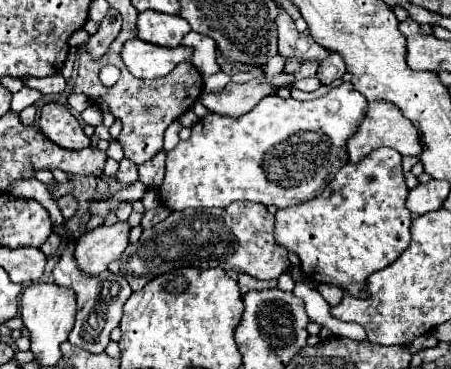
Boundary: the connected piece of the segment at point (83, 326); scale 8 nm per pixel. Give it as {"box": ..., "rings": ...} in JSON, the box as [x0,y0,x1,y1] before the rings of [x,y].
{"box":[53,249,133,353],"rings":[[[67,249],[67,253],[61,253],[59,263],[53,269],[53,277],[57,285],[71,287],[77,295],[77,321],[69,335],[69,343],[89,351],[89,353],[103,353],[109,343],[109,333],[119,325],[123,315],[123,305],[127,297],[133,293],[129,283],[123,275],[115,275],[111,271],[105,273],[105,281],[85,281],[85,273],[79,269],[73,251]]]}

